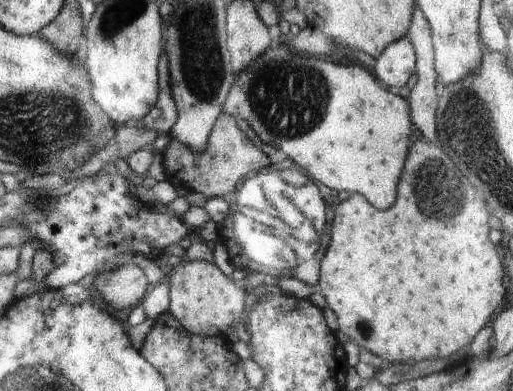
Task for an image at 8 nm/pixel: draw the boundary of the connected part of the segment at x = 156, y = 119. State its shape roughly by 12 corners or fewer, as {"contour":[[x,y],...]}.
{"contour":[[169,61],[158,63],[158,99],[135,125],[170,136],[177,121]]}

